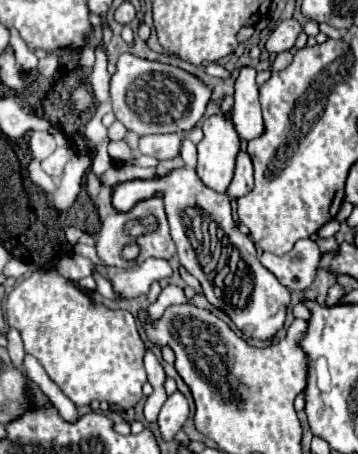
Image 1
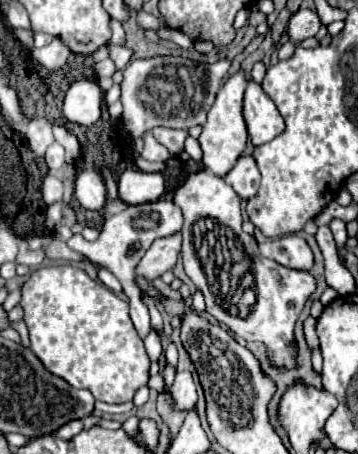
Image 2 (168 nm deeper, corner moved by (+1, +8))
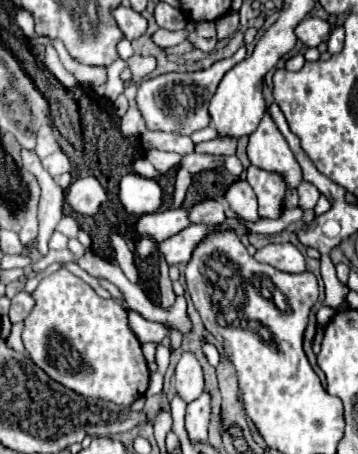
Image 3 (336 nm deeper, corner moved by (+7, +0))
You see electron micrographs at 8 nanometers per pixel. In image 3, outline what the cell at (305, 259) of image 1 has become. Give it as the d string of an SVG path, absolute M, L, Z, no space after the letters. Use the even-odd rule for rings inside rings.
M282 242L282 244L268 244L262 250L258 250L254 254L254 258L262 264L270 264L282 272L304 272L306 264L304 264L304 256L300 254L300 250L290 244L290 242Z

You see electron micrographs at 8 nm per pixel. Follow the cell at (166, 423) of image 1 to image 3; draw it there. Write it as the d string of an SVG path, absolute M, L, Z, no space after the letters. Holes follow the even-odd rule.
M184 354L180 358L180 362L176 366L174 380L176 380L176 394L186 404L190 404L192 400L196 400L202 394L202 384L204 384L202 368L192 354Z

